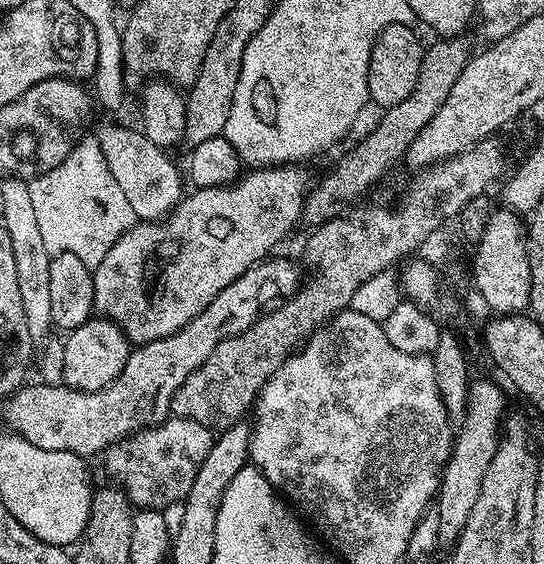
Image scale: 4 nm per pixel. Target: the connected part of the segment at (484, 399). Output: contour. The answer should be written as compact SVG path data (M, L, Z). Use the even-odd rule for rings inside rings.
M479 381L476 385L474 382L468 388L467 410L458 426L457 436L451 447L451 457L439 479L437 512L440 542L454 543L459 540L459 532L465 527L465 519L469 519L473 503L477 503L481 479L485 479L485 471L489 471L489 463L499 446L501 426L505 420L503 408L506 405L507 401L503 398L502 391L491 381Z

